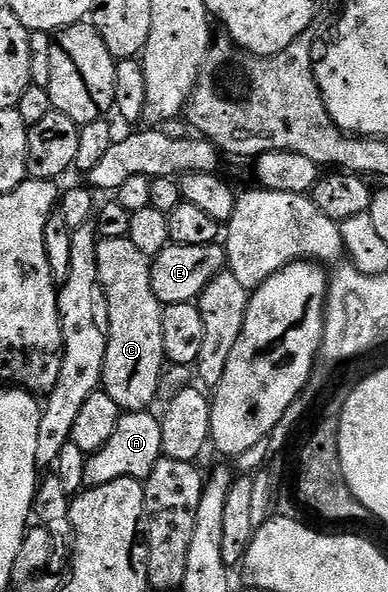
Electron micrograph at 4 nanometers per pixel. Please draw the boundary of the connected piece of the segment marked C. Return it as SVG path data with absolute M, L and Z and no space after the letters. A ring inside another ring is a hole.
M129 238L99 239L96 246L96 266L98 267L98 287L106 297L106 317L108 318L108 350L104 354L104 370L101 387L116 402L123 412L144 412L151 407L150 403L158 400L158 383L164 365L167 363L164 350L164 334L160 330L162 309L164 305L152 294L150 277L151 261Z

